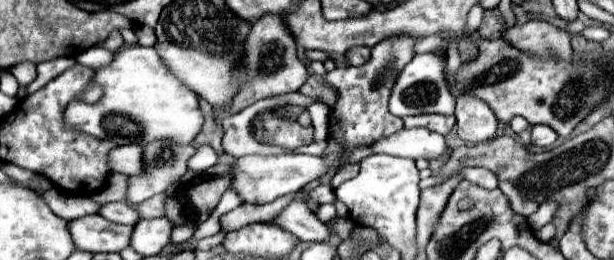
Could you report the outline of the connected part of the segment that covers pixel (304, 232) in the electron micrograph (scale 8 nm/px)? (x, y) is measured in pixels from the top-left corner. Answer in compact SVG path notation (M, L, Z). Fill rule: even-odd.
M297 200L293 204L289 204L289 208L285 208L285 212L281 212L281 220L275 220L273 224L295 232L295 236L303 242L329 242L333 236L333 230L321 222L317 216L313 216L311 212L305 212L305 208L301 208L301 204L297 204Z

